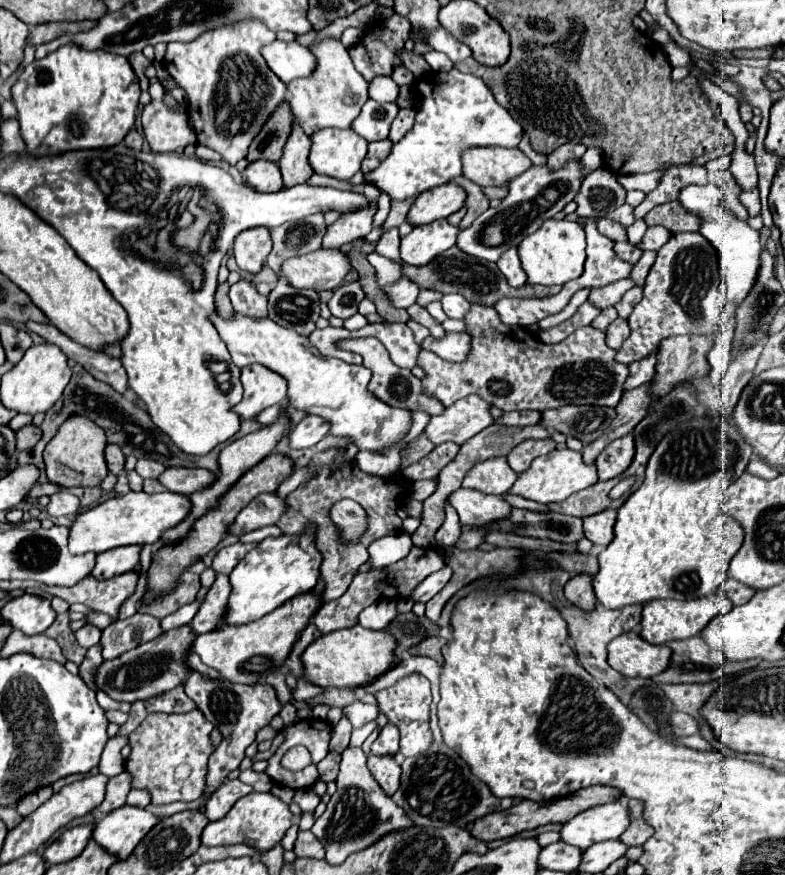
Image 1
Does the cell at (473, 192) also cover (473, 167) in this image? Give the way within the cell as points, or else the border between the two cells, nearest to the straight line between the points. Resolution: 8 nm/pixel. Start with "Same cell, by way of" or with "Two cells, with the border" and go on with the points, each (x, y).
Two cells, with the border (462, 175), (466, 176), (466, 178), (469, 178), (473, 183), (476, 183), (479, 187), (481, 187)

